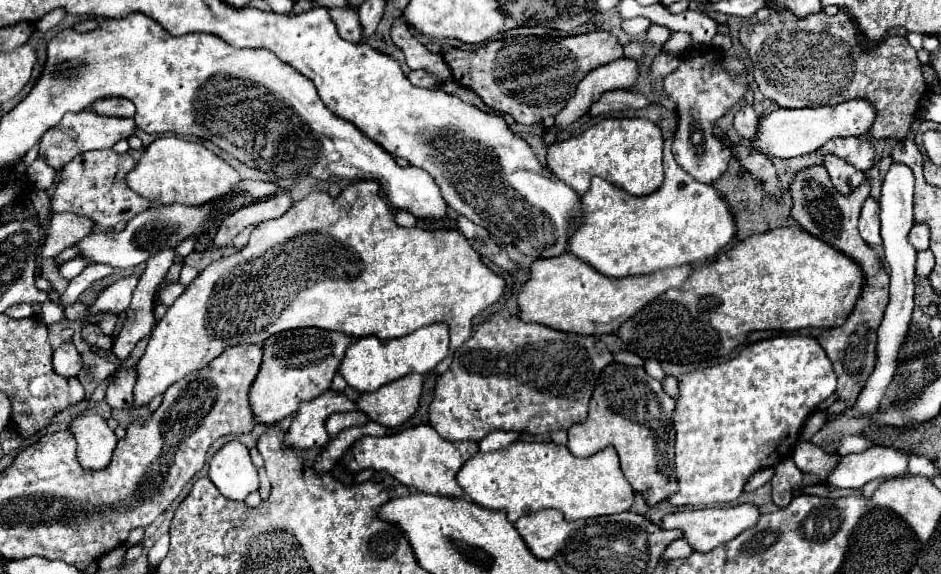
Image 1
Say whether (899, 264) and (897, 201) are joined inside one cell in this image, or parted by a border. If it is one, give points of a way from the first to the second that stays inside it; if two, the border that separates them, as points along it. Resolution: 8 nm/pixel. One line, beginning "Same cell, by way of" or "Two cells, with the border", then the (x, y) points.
Same cell, by way of (893, 233)

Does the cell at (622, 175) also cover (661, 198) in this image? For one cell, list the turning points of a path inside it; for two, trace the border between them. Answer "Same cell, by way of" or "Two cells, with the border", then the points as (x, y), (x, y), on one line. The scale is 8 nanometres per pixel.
Two cells, with the border (595, 177), (602, 177), (608, 183), (621, 187), (626, 193), (641, 197), (654, 193), (656, 189), (662, 186), (664, 182), (663, 167)

